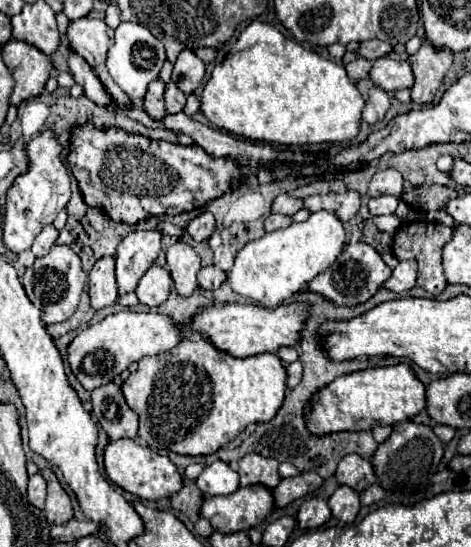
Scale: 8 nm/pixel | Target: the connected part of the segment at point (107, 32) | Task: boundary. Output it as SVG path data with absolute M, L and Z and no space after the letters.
M82 17L78 21L70 21L68 25L68 41L70 49L76 49L88 65L94 69L96 77L102 81L106 91L110 93L116 105L130 105L132 99L112 81L106 69L106 53L114 41L114 29L110 29L102 19Z

